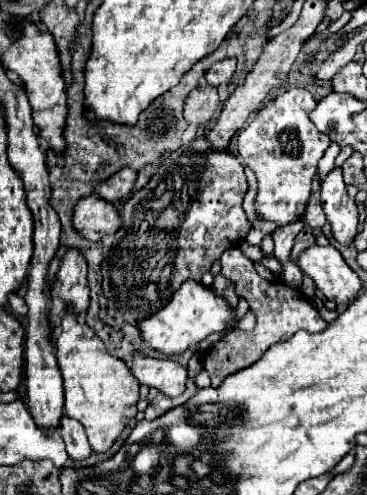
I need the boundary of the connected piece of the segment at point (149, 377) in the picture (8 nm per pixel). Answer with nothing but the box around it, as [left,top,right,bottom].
[132,357,188,397]

